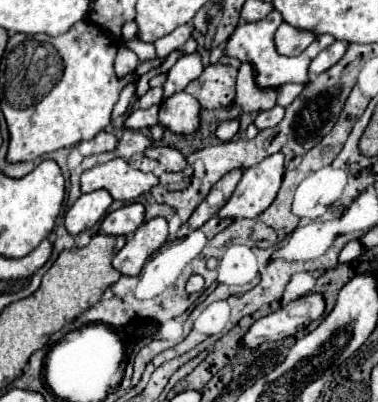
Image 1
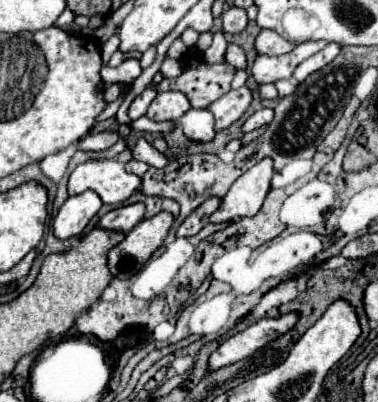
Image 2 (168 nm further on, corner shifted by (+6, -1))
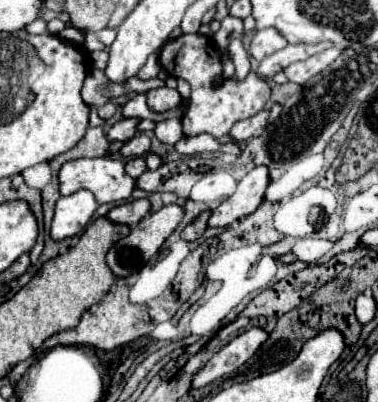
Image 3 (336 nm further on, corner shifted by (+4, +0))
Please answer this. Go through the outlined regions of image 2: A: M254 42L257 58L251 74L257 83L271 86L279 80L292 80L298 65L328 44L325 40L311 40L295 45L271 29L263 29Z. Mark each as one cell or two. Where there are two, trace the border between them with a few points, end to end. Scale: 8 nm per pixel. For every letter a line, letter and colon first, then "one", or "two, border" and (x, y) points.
A: two, border (296, 45), (292, 50), (284, 54), (257, 54)

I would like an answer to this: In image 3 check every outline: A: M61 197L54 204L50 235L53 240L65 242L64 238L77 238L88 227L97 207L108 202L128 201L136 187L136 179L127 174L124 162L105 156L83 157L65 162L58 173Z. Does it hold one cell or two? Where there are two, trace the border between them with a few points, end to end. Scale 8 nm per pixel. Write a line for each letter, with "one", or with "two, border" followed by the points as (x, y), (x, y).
A: two, border (62, 195), (67, 195), (83, 188), (87, 189), (99, 204)

